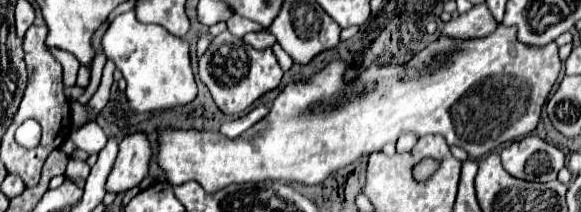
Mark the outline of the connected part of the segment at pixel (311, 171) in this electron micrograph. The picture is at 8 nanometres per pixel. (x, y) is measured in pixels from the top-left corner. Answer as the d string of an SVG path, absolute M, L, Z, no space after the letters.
M501 25L497 31L493 31L491 35L487 37L481 37L481 39L449 39L447 35L431 41L421 53L417 53L409 63L405 65L399 65L395 63L391 51L383 51L379 55L379 59L369 67L369 69L361 69L359 71L359 77L355 77L351 83L345 81L345 69L347 69L347 63L345 61L331 61L329 65L325 65L321 71L313 73L309 79L301 79L301 81L293 81L293 83L287 83L285 89L275 97L273 101L273 107L271 111L267 113L267 117L263 117L259 123L255 123L251 129L247 129L243 135L239 135L237 139L227 139L223 137L221 133L203 133L203 131L195 131L195 129L189 129L189 131L173 131L173 129L167 129L159 135L159 165L161 169L167 173L167 181L169 183L185 183L185 181L197 181L201 183L201 187L207 191L207 193L215 193L231 183L259 183L259 181L279 181L279 183L287 183L287 181L293 181L293 183L305 183L305 185L319 185L323 183L331 173L351 165L353 161L365 157L365 155L371 155L373 151L381 151L387 143L397 143L399 135L401 133L415 133L417 137L423 137L423 135L431 135L431 133L439 133L445 137L445 141L449 145L459 145L463 147L471 159L481 159L481 155L487 155L489 151L493 151L495 147L499 147L501 143L505 141L515 141L515 139L521 139L525 135L529 135L535 127L537 127L537 121L539 121L539 115L541 115L541 107L553 87L553 83L557 81L559 77L559 71L561 71L561 61L559 61L559 53L557 53L557 43L547 43L543 47L529 47L525 43L521 43L517 39L517 27L505 27Z

